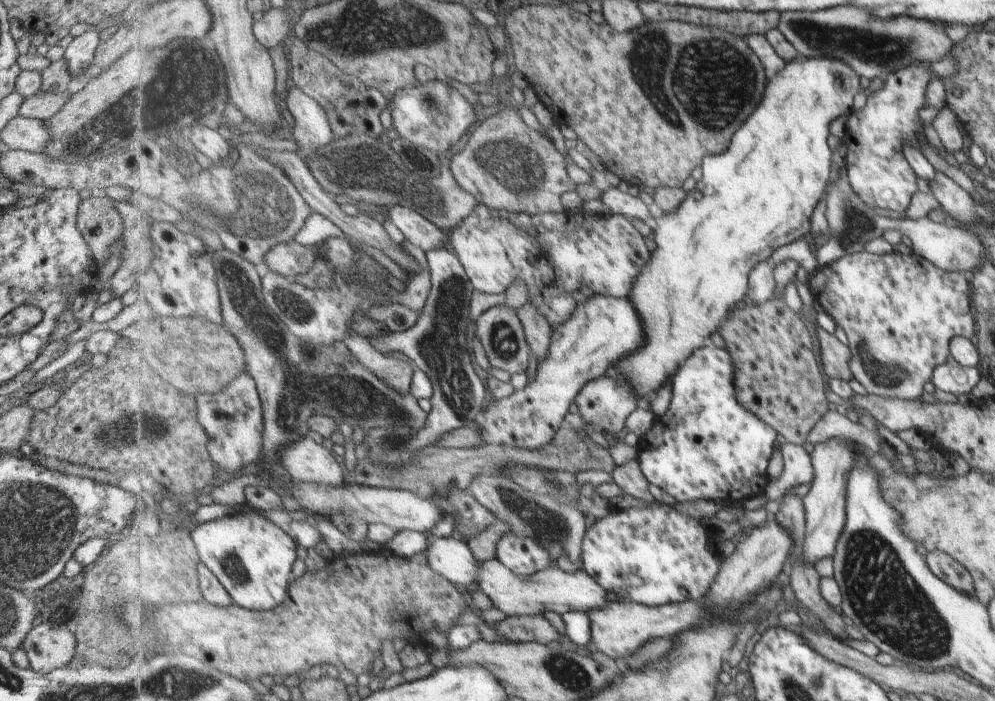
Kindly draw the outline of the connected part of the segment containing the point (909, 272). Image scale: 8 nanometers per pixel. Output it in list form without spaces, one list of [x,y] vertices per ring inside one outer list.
[[[865,250],[860,252],[844,255],[832,265],[821,267],[816,273],[810,276],[811,294],[814,301],[820,302],[826,309],[828,315],[835,320],[835,324],[841,326],[848,338],[848,347],[851,349],[850,366],[851,373],[854,378],[864,386],[866,392],[881,397],[892,397],[893,399],[918,400],[924,394],[924,390],[928,390],[928,382],[933,382],[935,370],[939,366],[944,366],[953,358],[950,354],[950,341],[954,336],[963,336],[964,338],[972,338],[974,334],[974,320],[970,314],[970,284],[964,278],[964,273],[953,270],[942,270],[939,266],[934,266],[927,258],[916,256],[915,254],[903,255],[894,250],[891,254],[873,254]]]

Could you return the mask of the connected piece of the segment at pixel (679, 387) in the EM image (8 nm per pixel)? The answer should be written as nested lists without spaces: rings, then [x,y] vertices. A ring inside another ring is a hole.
[[[713,345],[694,354],[674,378],[672,410],[640,438],[638,459],[652,485],[666,489],[679,502],[724,500],[735,504],[764,495],[772,478],[768,466],[778,444],[778,432],[740,399],[737,389],[737,360],[726,348]]]

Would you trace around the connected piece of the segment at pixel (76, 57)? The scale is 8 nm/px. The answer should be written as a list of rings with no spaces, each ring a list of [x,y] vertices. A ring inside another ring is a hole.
[[[90,27],[84,34],[74,38],[68,48],[65,48],[63,58],[68,64],[71,77],[84,73],[88,64],[94,60],[94,52],[96,52],[100,42],[99,32],[94,30],[94,27]]]

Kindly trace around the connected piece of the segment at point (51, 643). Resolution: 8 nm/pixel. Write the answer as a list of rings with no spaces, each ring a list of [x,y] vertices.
[[[56,617],[32,627],[22,642],[30,667],[44,675],[66,667],[74,656],[75,646],[74,632]]]

